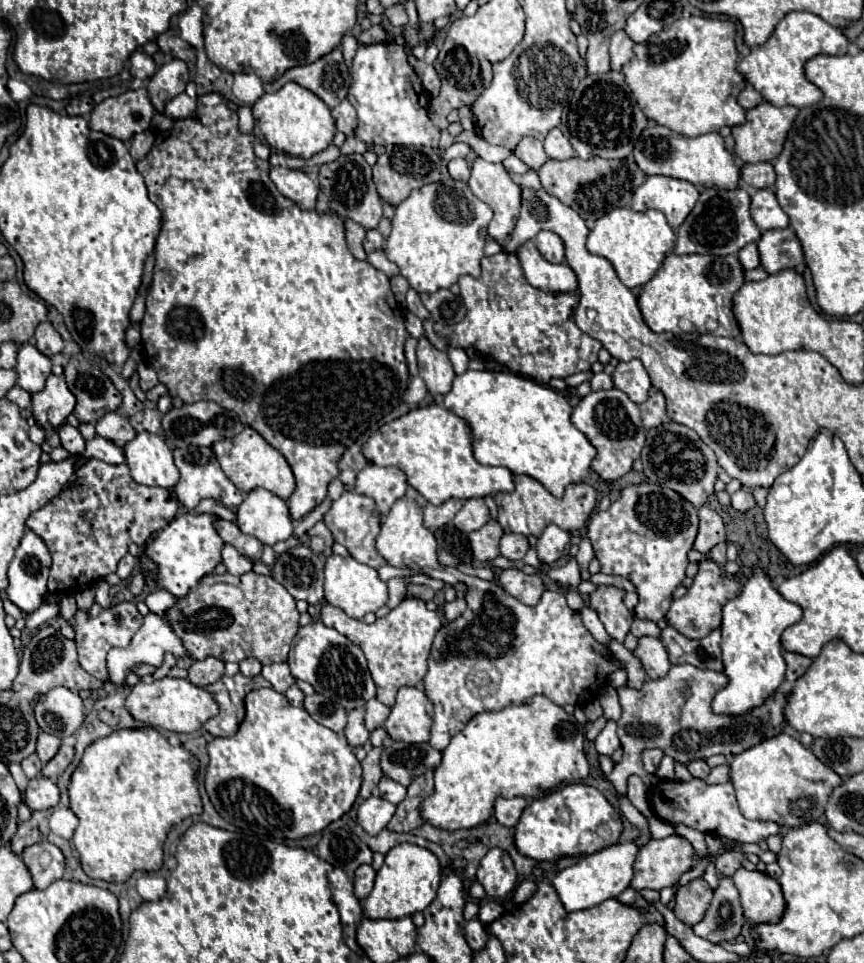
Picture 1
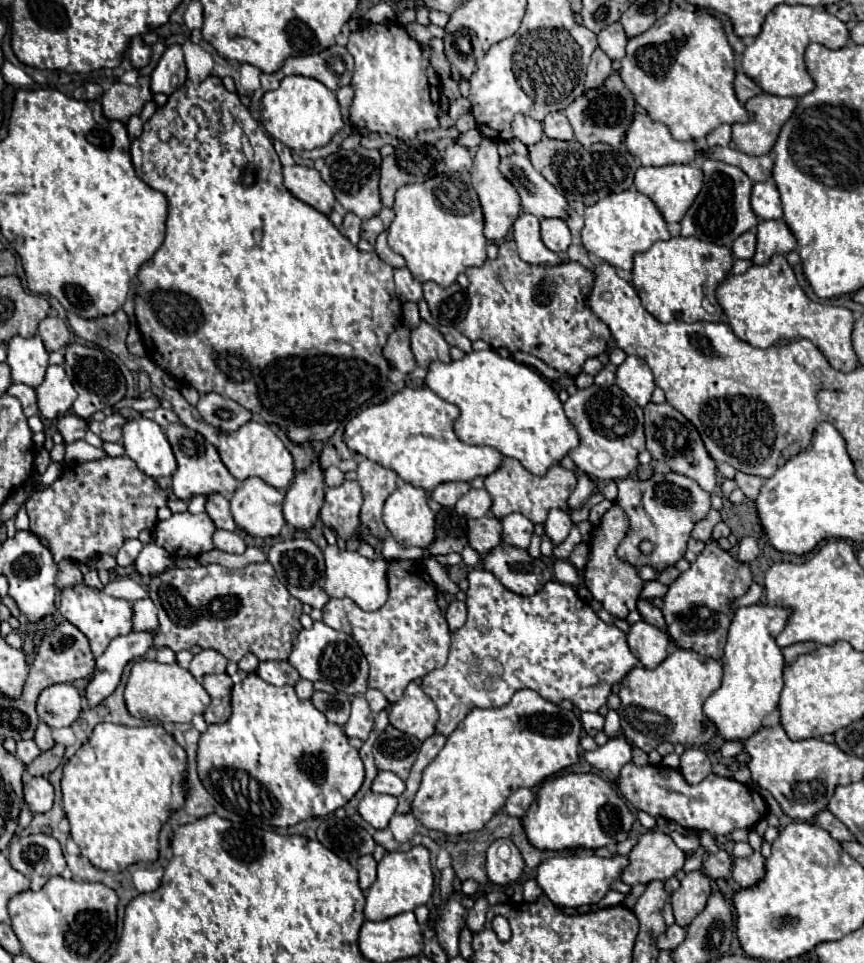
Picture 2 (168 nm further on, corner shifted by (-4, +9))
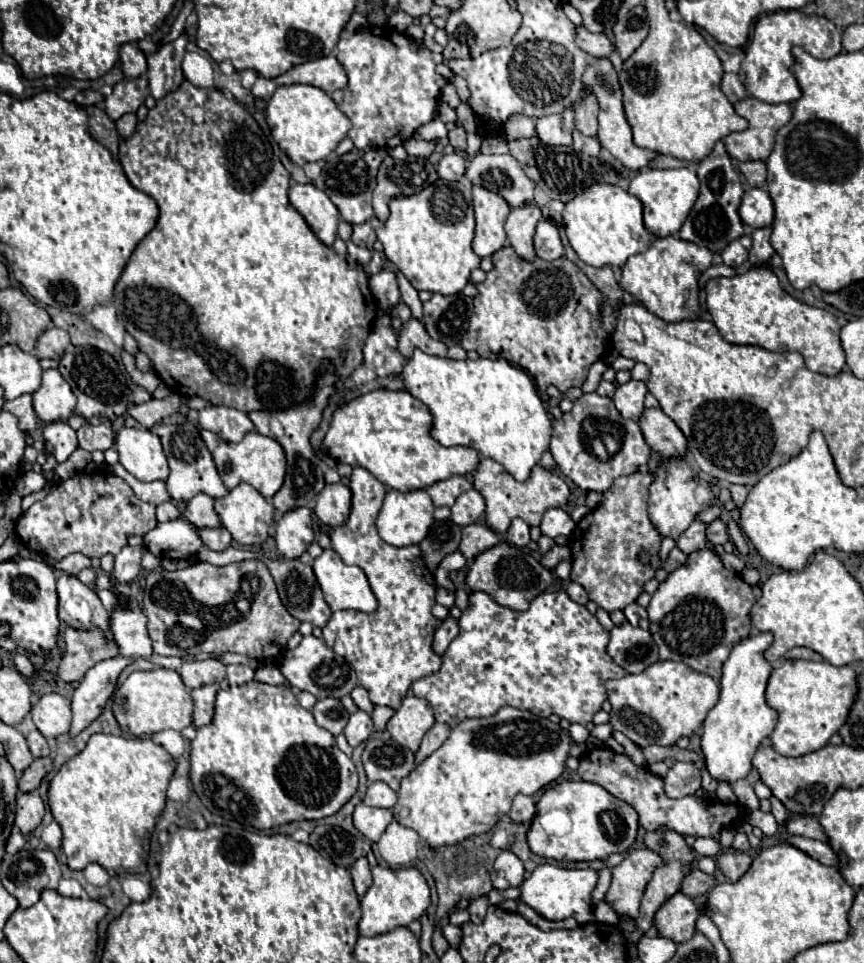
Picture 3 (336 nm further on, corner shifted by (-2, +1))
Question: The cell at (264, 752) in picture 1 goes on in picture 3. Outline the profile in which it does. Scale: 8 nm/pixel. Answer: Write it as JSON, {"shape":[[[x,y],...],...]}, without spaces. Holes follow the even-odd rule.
{"shape":[[[247,682],[243,686],[231,686],[229,690],[219,690],[217,692],[217,702],[215,702],[215,716],[211,720],[211,724],[197,728],[197,736],[191,740],[191,782],[193,782],[193,792],[199,796],[199,800],[205,804],[207,810],[211,810],[213,814],[227,818],[227,820],[237,820],[239,824],[249,824],[253,828],[259,830],[267,830],[271,826],[281,826],[293,820],[319,820],[319,818],[327,818],[331,814],[335,814],[357,790],[357,770],[355,764],[351,762],[349,756],[345,756],[337,744],[331,732],[327,732],[325,728],[315,724],[315,718],[309,710],[301,708],[295,694],[291,692],[291,688],[287,688],[285,684],[281,686],[269,686],[269,684],[261,684],[261,682]]]}

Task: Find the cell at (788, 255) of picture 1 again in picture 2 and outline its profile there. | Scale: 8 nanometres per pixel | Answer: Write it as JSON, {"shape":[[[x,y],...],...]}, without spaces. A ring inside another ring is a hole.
{"shape":[[[767,220],[757,226],[757,252],[753,264],[767,264],[775,254],[787,254],[797,246],[797,240],[783,220]]]}

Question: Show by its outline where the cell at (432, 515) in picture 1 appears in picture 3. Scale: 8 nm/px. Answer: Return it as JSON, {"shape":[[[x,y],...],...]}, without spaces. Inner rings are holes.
{"shape":[[[451,476],[447,480],[439,480],[427,488],[435,506],[453,506],[455,498],[469,490],[473,484],[465,476]]]}

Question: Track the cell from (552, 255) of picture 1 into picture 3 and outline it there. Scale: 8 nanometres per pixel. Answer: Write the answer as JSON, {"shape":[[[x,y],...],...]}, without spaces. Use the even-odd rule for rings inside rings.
{"shape":[[[541,220],[537,224],[535,236],[533,236],[533,246],[535,246],[537,258],[541,258],[541,260],[557,260],[563,256],[559,230],[549,220]]]}

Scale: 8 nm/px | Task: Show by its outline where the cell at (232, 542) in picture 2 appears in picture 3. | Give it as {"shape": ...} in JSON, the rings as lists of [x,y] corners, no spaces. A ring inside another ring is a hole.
{"shape":[[[219,526],[219,528],[199,528],[199,538],[211,550],[225,550],[231,544],[231,534],[223,526]]]}

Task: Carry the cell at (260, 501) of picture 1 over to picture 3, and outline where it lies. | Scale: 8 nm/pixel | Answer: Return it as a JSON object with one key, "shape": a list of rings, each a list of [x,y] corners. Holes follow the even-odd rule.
{"shape":[[[239,484],[227,496],[215,500],[215,512],[221,526],[227,528],[239,544],[263,544],[273,524],[275,508],[249,484]]]}

